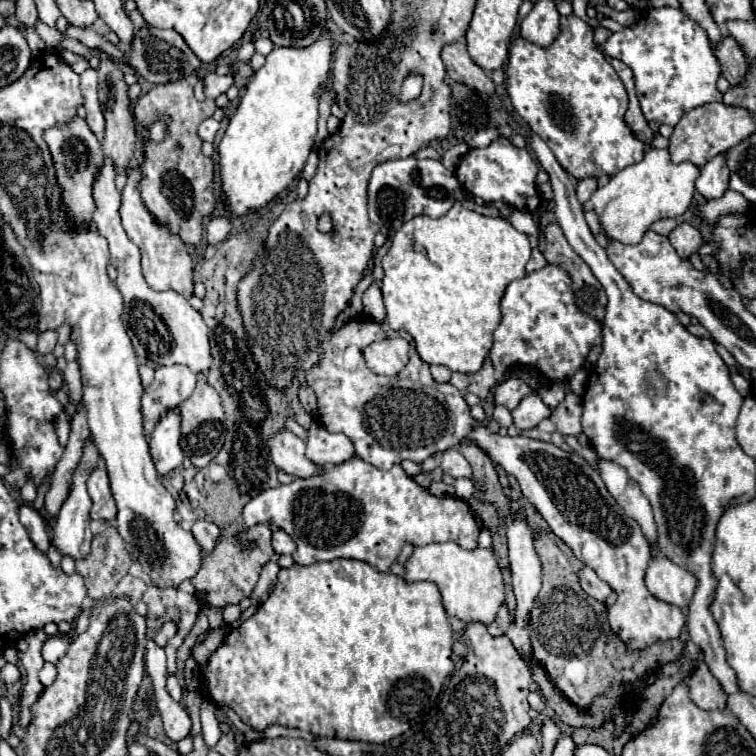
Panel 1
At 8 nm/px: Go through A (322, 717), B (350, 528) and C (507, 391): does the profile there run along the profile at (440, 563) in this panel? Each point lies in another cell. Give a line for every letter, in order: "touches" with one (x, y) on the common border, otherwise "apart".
A: touches (435, 586)
B: touches (447, 541)
C: apart

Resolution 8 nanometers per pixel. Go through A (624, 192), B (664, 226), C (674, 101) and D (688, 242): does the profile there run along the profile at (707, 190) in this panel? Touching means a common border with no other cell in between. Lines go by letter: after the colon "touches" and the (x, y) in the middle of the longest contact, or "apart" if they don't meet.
A: touches (695, 181)
B: apart
C: apart
D: apart

